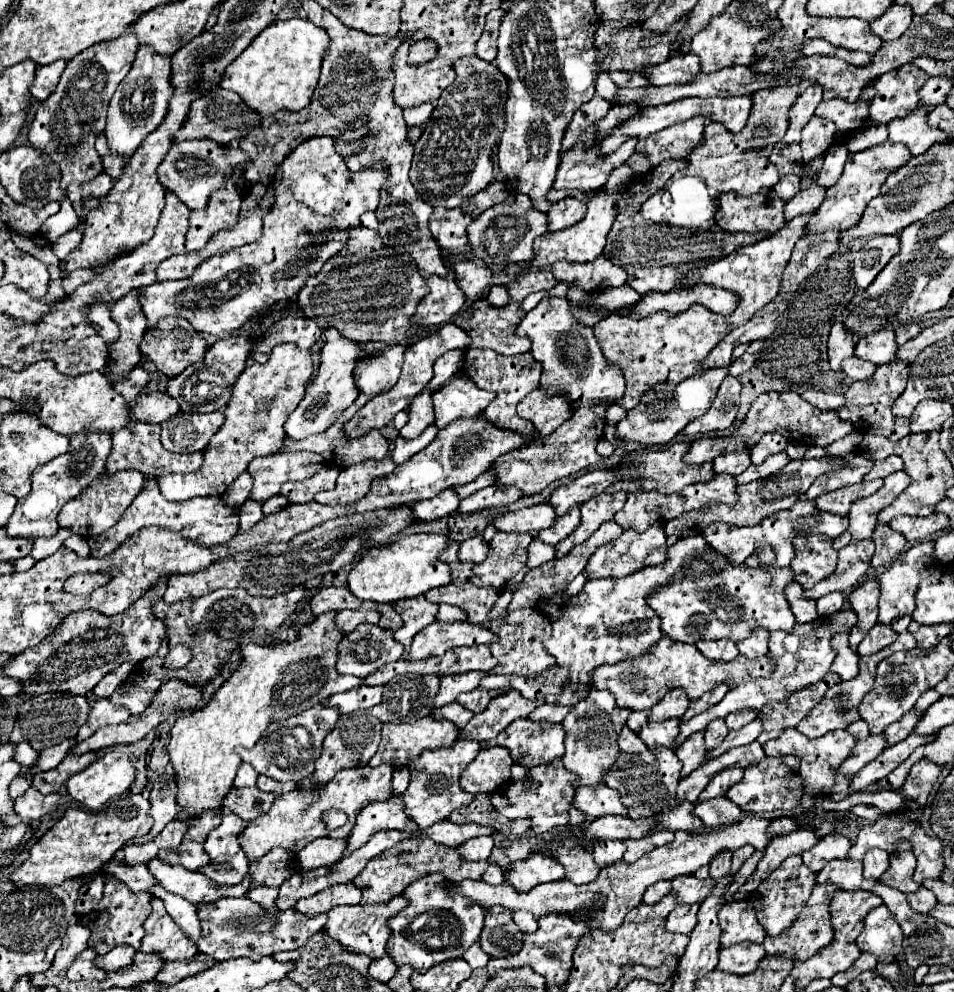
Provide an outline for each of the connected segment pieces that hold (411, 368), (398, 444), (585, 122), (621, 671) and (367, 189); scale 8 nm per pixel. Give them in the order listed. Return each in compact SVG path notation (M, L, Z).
M445 323L437 331L433 331L431 335L427 335L427 337L415 341L413 345L409 345L409 349L405 351L405 363L403 363L403 371L401 371L401 377L399 377L397 385L391 391L373 397L361 411L357 411L353 415L353 419L345 423L345 429L343 429L345 437L347 439L357 439L357 437L363 437L365 433L369 433L371 429L381 429L381 427L389 425L393 421L393 417L399 411L403 411L405 407L409 407L413 397L431 381L431 377L433 377L433 363L443 353L447 353L451 349L465 349L467 345L469 345L469 335L461 327L457 327L453 323Z
M431 425L421 437L417 437L417 439L413 439L413 441L405 441L403 437L397 437L397 441L395 441L395 449L391 451L391 457L393 457L395 465L401 465L401 463L409 461L415 453L419 453L421 449L425 449L425 447L429 445L429 441L435 439L437 431L439 431L439 429L437 429L435 425Z
M593 97L593 101L589 101L587 105L581 105L581 109L575 113L573 121L569 123L565 137L563 137L563 147L561 147L561 155L565 155L569 149L573 149L575 145L583 145L585 149L591 149L595 145L595 125L597 121L605 119L605 113L609 111L611 103L605 101L603 97Z
M663 633L661 639L653 645L653 649L649 653L635 657L635 659L619 661L613 665L601 665L601 667L593 669L591 681L595 687L595 675L599 675L597 687L611 691L617 699L617 705L621 705L623 709L631 709L631 711L643 711L643 709L651 709L655 703L659 703L665 697L667 691L671 691L675 687L685 689L689 699L695 701L705 691L713 689L719 683L729 683L729 687L733 687L733 685L741 685L751 679L769 677L769 673L773 673L773 665L775 665L775 661L769 653L761 655L757 659L747 659L747 657L739 655L729 663L711 661L711 659L703 657L695 645L677 643L669 635Z
M313 137L303 141L277 167L273 181L275 181L273 183L275 203L271 211L263 217L261 239L241 249L233 249L225 255L215 255L207 259L185 281L165 281L165 283L157 281L153 285L139 289L139 303L147 317L147 329L155 329L159 319L163 317L183 317L193 325L197 333L223 337L225 333L233 333L235 329L241 329L251 317L255 317L261 311L267 311L277 301L287 301L287 299L295 301L301 285L309 277L305 275L305 245L303 245L301 229L313 229L315 233L321 233L321 231L345 231L359 225L359 217L365 211L377 209L379 189L381 189L381 181L385 181L385 173L381 173L381 165L377 169L351 173L347 165L343 165L341 157L337 157L331 137Z

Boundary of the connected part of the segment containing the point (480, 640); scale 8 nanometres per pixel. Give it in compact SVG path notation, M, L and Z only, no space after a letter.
M435 621L433 625L421 629L411 643L409 661L421 661L427 657L441 657L443 653L455 647L471 647L471 645L491 645L495 641L495 633L487 627L471 625L471 623L441 623Z

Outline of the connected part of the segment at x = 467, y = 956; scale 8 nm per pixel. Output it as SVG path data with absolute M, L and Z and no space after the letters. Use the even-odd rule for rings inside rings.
M473 943L473 945L463 953L463 959L465 959L473 969L477 969L477 967L487 967L487 961L489 961L491 957L481 949L479 943Z

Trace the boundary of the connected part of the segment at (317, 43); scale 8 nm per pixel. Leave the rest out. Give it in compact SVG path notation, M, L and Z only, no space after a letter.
M307 19L275 21L225 69L219 87L235 91L249 109L261 117L277 111L301 111L311 103L319 81L323 51L329 45L327 33Z

